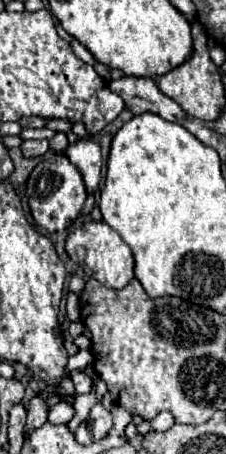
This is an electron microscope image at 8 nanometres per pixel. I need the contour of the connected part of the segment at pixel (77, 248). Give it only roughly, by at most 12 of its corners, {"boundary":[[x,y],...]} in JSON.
{"boundary":[[105,222],[65,240],[69,258],[107,288],[133,278],[133,256]]}

